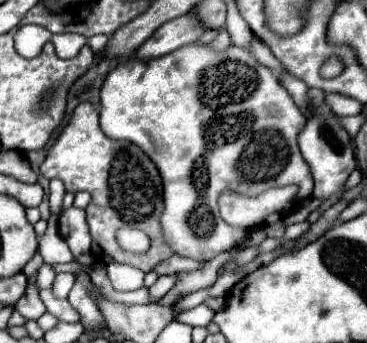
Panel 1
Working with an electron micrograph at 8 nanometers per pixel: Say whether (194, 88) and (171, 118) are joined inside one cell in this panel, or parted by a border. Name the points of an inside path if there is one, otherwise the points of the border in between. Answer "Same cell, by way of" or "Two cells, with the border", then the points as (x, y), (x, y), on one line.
Same cell, by way of (181, 102)

